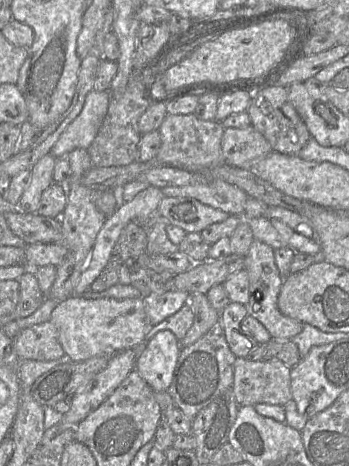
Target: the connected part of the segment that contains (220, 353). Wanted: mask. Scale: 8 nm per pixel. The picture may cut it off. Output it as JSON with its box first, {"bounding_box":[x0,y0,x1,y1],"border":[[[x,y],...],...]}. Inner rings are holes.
{"bounding_box":[166,323,236,420],"border":[[[222,323],[214,324],[207,333],[189,346],[181,347],[173,379],[166,390],[182,413],[193,420],[212,400],[232,387],[236,356],[230,350]]]}

